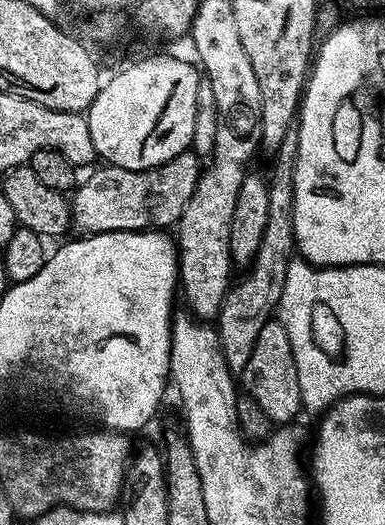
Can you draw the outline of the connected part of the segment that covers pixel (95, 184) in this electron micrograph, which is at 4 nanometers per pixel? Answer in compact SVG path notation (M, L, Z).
M187 149L164 165L143 171L102 165L83 183L81 180L72 192L73 226L78 226L82 233L173 228L198 184L198 163L199 156Z

